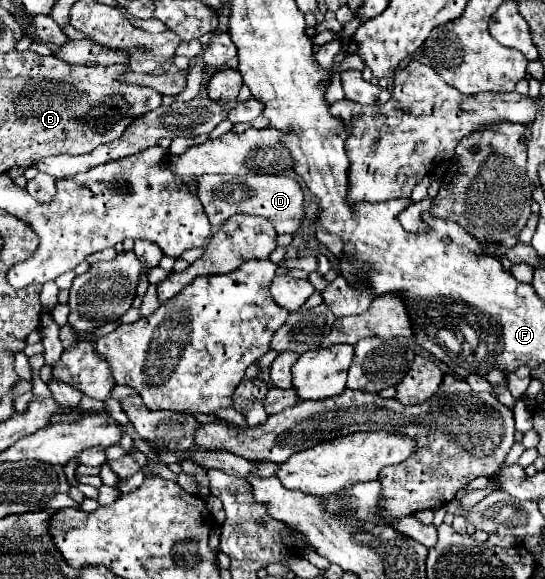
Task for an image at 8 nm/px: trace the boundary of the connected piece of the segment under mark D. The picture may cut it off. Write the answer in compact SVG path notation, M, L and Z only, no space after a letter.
M257 174L257 176L239 176L239 178L233 178L233 176L199 176L197 196L199 196L199 200L205 208L205 214L209 218L209 224L213 228L219 228L233 214L263 216L273 224L277 234L293 234L303 222L303 190L289 176L261 176L261 174Z

